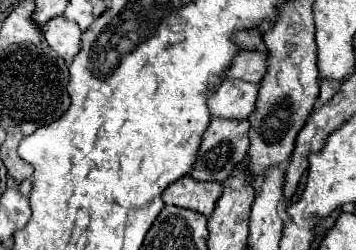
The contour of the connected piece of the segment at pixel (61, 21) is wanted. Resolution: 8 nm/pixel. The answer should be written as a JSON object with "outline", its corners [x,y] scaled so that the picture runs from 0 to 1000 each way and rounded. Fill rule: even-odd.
{"outline":[[[183,64],[138,80],[121,112],[121,144],[138,168],[138,184],[188,248],[199,248],[228,200],[228,120],[211,88],[188,80]]]}

